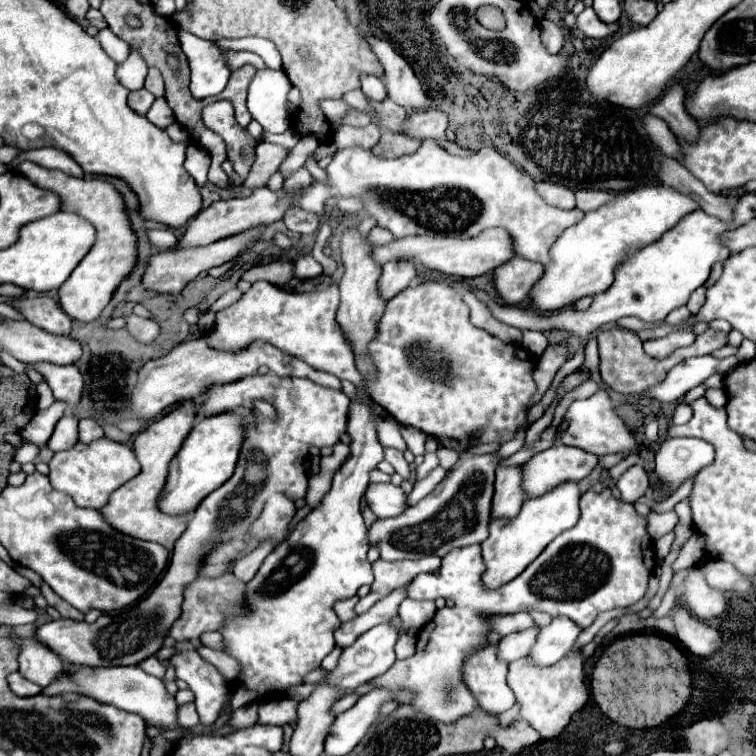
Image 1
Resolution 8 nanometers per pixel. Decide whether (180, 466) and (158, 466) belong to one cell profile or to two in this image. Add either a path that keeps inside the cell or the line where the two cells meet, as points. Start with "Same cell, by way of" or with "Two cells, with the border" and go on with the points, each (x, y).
Two cells, with the border (191, 515), (168, 516), (160, 512), (157, 501), (166, 483), (170, 462), (180, 451), (182, 442), (188, 437), (198, 418)

